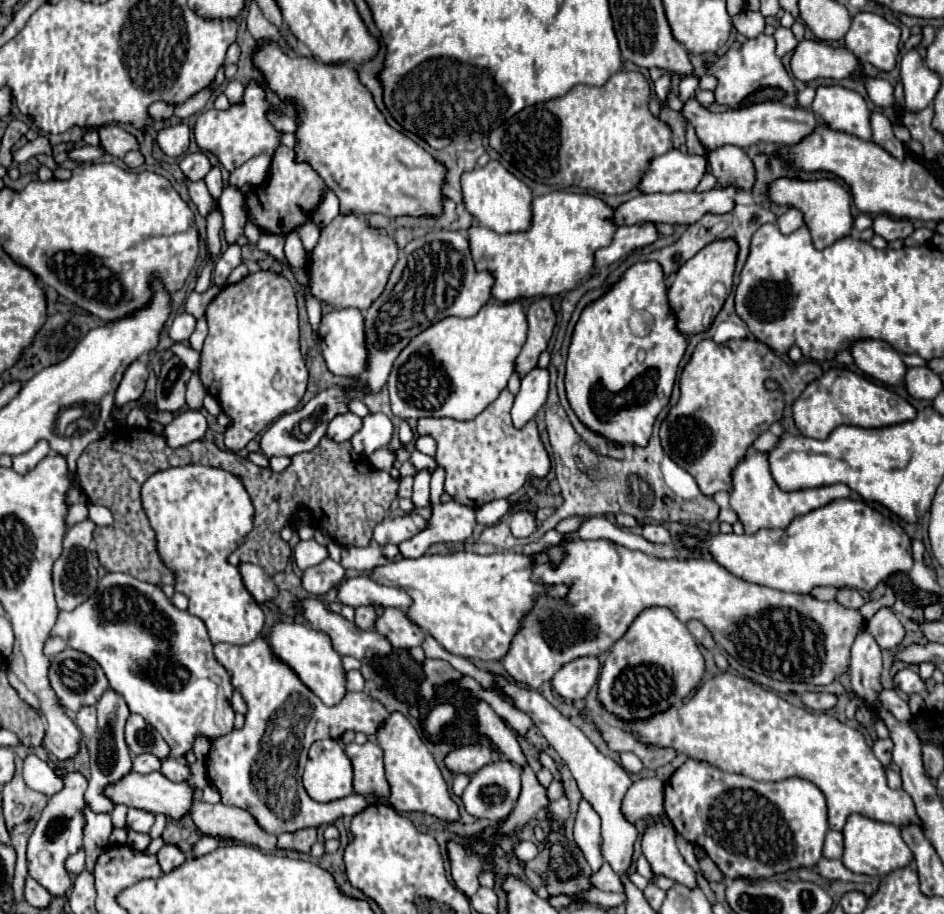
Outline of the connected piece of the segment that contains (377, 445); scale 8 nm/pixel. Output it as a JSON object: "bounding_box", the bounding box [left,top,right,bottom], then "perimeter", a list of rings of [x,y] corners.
{"bounding_box":[350,413,392,455],"perimeter":[[[370,413],[362,419],[362,429],[356,431],[356,435],[352,435],[350,443],[352,449],[360,455],[370,455],[376,449],[382,449],[390,443],[392,439],[392,421],[384,415],[384,413]]]}

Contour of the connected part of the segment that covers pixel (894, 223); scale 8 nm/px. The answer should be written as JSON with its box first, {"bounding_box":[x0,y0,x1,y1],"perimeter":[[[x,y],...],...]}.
{"bounding_box":[872,215,914,241],"perimeter":[[[878,215],[874,219],[872,229],[876,235],[884,237],[886,241],[894,241],[894,239],[906,239],[914,231],[914,225],[908,219],[894,219],[888,215]]]}

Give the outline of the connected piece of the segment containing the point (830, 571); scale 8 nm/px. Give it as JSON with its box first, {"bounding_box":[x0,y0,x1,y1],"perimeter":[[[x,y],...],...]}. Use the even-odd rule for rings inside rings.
{"bounding_box":[680,499,914,593],"perimeter":[[[836,499],[816,511],[796,517],[786,529],[760,529],[754,535],[720,533],[706,541],[684,535],[680,545],[702,545],[710,549],[714,561],[730,573],[758,585],[792,593],[810,593],[816,585],[870,591],[892,573],[908,573],[914,563],[906,531],[890,517],[854,499]]]}

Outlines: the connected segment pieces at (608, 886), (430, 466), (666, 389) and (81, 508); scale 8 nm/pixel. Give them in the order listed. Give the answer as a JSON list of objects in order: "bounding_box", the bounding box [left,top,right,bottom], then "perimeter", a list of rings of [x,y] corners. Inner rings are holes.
[{"bounding_box":[590,863,624,893],"perimeter":[[[604,863],[600,871],[592,873],[590,883],[592,883],[594,887],[602,889],[602,891],[614,891],[614,893],[622,893],[622,891],[624,891],[624,887],[622,887],[622,883],[620,883],[618,875],[610,869],[610,865],[608,865],[608,863]]]},{"bounding_box":[410,451,438,473],"perimeter":[[[412,451],[412,455],[410,455],[410,463],[414,465],[416,473],[418,473],[418,471],[428,471],[428,473],[434,473],[434,469],[438,467],[434,457],[424,455],[424,453],[420,453],[420,451]]]},{"bounding_box":[564,261,686,447],"perimeter":[[[656,261],[632,265],[610,293],[582,311],[572,335],[564,381],[568,403],[588,429],[602,435],[610,445],[646,447],[652,435],[652,425],[658,413],[668,405],[674,389],[678,365],[686,351],[686,337],[676,329],[676,319],[666,301],[664,279],[662,267]],[[636,311],[650,313],[652,317],[652,327],[646,327],[644,333],[640,333],[640,327],[630,327],[630,317]]]},{"bounding_box":[66,503,88,527],"perimeter":[[[76,503],[76,505],[72,505],[70,511],[68,511],[68,519],[66,519],[68,527],[72,527],[72,525],[84,521],[84,519],[88,519],[88,507],[86,507],[86,503]]]}]

